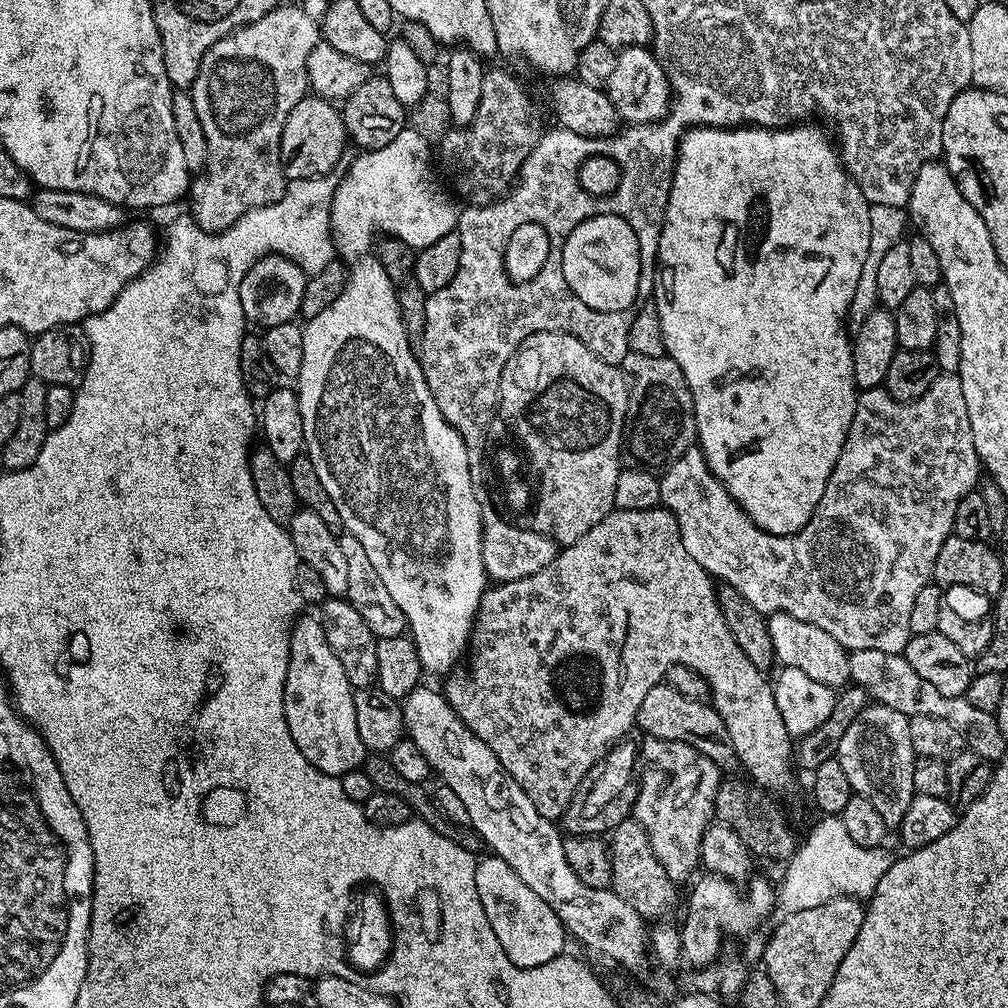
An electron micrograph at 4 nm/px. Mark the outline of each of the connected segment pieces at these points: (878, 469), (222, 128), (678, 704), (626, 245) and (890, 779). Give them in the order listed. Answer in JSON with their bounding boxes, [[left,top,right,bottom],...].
[[660,374,982,654],[190,3,322,232],[636,682,737,770],[560,216,640,312],[836,703,917,830]]

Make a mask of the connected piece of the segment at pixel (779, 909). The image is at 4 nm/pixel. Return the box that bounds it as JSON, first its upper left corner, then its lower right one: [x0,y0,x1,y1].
[774,815,894,919]

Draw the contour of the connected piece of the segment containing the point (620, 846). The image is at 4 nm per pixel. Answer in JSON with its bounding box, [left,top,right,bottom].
[608,818,678,922]

